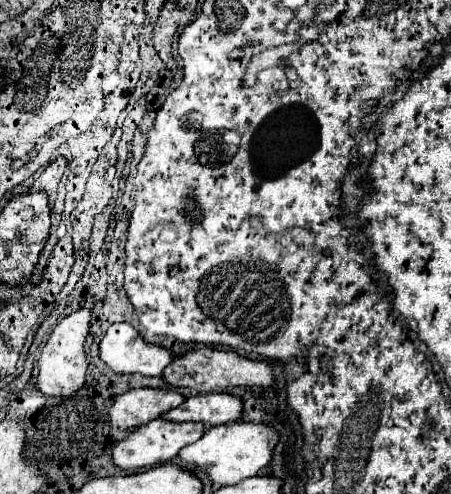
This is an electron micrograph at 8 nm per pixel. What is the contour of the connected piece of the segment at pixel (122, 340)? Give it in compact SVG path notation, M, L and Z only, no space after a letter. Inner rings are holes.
M113 324L99 342L99 358L115 374L161 376L163 368L173 360L165 348L143 342L131 324Z

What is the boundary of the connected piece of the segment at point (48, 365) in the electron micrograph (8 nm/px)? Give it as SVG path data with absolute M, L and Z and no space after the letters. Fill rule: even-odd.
M81 308L57 324L57 328L49 336L39 356L39 376L37 376L39 392L52 397L67 398L74 396L75 392L85 384L87 362L85 362L83 342L89 332L89 320L91 320L91 312L87 308Z

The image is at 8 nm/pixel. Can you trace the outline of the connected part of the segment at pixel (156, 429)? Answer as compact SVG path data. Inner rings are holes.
M157 418L157 420L151 420L149 424L143 424L139 426L137 430L133 430L125 440L117 442L111 450L111 460L117 468L125 470L125 472L133 472L133 470L141 470L141 468L151 468L151 466L157 466L157 464L163 464L163 462L169 462L171 458L177 456L177 452L199 440L205 432L205 426L203 424L193 424L193 422L183 422L183 424L175 424L175 422L167 422L163 418Z

